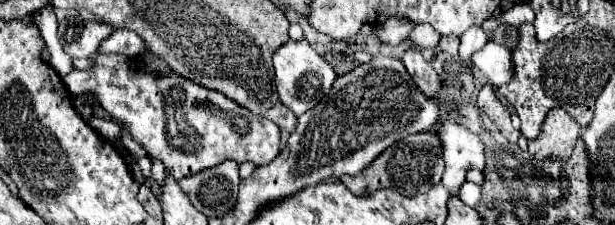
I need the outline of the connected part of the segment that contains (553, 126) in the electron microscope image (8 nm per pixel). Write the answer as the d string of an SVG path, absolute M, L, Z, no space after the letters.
M553 108L543 120L543 128L535 140L529 140L529 152L535 158L569 158L575 142L580 137L581 127L573 116L563 108Z

